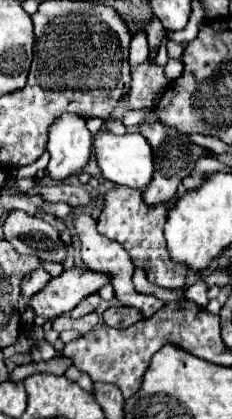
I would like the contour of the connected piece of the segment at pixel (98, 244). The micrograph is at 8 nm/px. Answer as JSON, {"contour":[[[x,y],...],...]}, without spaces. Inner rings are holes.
{"contour":[[[87,214],[75,216],[75,232],[77,232],[79,240],[81,240],[81,258],[83,258],[85,266],[87,266],[89,270],[93,270],[93,272],[103,272],[103,274],[107,274],[107,276],[111,278],[111,286],[115,288],[115,298],[117,298],[123,306],[137,308],[137,310],[143,314],[143,318],[151,318],[151,316],[163,306],[163,300],[159,300],[159,298],[155,298],[155,296],[151,296],[151,294],[141,294],[141,292],[135,290],[133,280],[131,280],[135,266],[133,266],[133,262],[131,262],[127,250],[125,250],[119,242],[109,240],[109,238],[105,238],[103,234],[99,234],[99,232],[95,230],[95,226],[97,226],[97,222],[95,222],[93,216],[87,216]]]}

